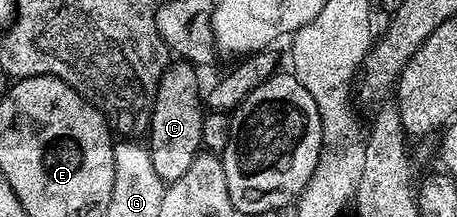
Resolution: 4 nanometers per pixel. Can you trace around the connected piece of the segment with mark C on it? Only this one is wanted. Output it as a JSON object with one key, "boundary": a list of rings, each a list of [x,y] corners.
{"boundary":[[[171,63],[160,78],[160,86],[154,99],[148,129],[148,147],[152,166],[156,166],[156,174],[163,182],[180,178],[180,174],[184,174],[184,170],[188,170],[191,162],[200,155],[202,148],[204,100],[203,97],[202,100],[198,97],[198,76],[194,72],[197,71],[193,64]]]}

